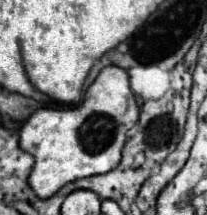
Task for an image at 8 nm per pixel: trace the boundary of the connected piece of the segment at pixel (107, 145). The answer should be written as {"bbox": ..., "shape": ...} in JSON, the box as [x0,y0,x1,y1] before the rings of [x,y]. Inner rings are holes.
{"bbox":[20,65,138,199],"shape":[[[108,65],[98,73],[80,105],[64,109],[36,109],[20,127],[20,147],[34,157],[28,185],[40,199],[50,199],[66,183],[116,169],[122,159],[126,133],[136,125],[138,113],[128,73],[116,65]]]}

